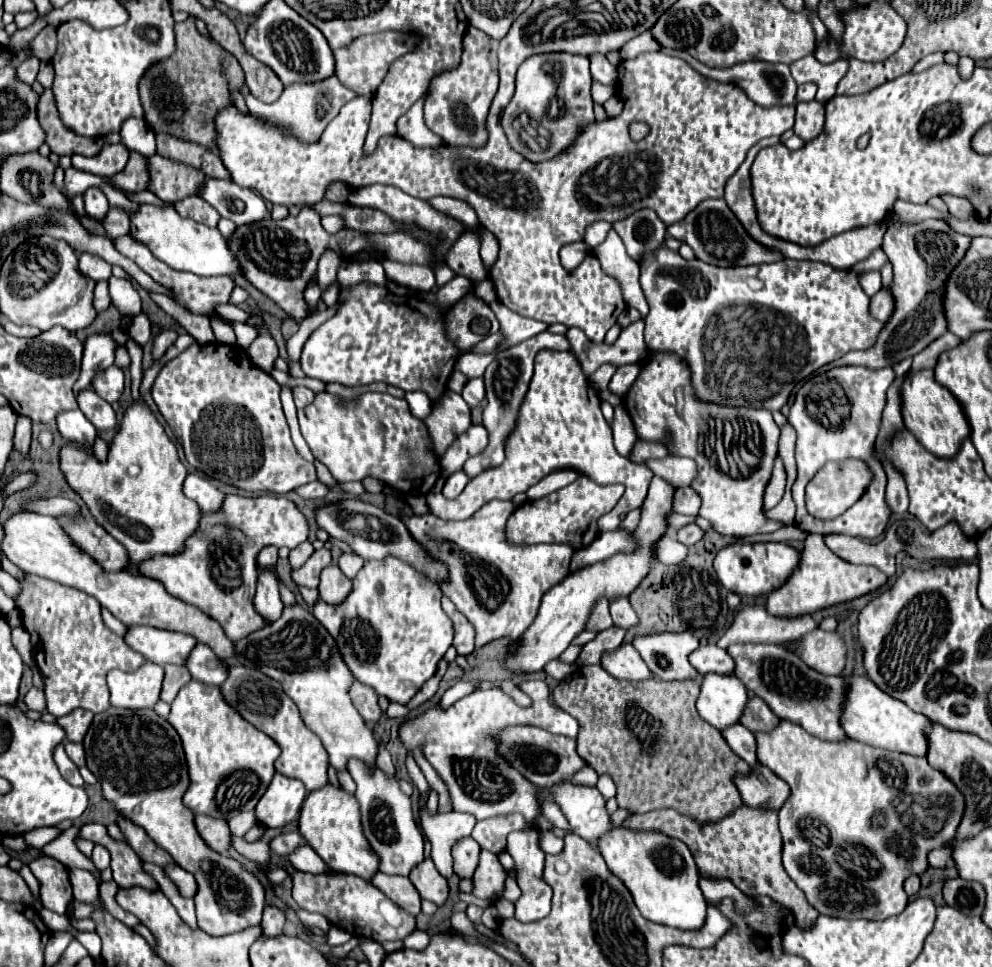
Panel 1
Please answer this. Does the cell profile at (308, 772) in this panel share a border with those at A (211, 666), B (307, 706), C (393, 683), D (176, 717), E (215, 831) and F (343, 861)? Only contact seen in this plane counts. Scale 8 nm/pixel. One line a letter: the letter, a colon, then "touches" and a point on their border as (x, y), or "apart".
A: touches (227, 675)
B: touches (294, 703)
C: apart
D: touches (254, 726)
E: apart
F: touches (318, 788)

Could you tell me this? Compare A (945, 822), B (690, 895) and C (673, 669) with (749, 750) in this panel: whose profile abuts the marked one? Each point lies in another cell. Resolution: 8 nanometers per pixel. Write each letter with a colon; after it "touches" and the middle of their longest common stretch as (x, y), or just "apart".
A: touches (756, 747)
B: apart
C: apart

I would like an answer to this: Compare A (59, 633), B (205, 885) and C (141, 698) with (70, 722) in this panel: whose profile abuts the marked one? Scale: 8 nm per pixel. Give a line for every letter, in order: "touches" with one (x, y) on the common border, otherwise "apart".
A: touches (75, 709)
B: touches (88, 728)
C: apart

